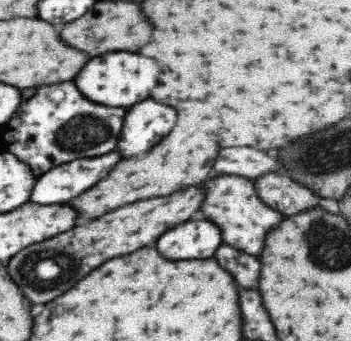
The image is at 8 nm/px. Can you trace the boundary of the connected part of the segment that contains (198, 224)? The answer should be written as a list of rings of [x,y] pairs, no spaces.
[[[186,221],[158,239],[158,251],[168,259],[206,259],[222,245],[220,229],[210,221]]]

